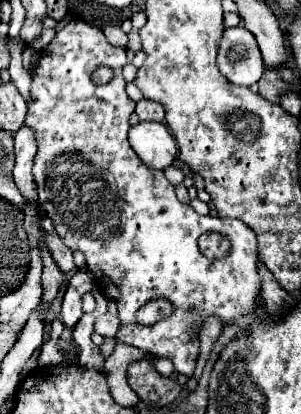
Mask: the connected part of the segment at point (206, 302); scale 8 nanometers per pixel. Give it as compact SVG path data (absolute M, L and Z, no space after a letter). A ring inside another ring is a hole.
M68 22L62 30L56 32L56 38L44 48L42 52L42 58L38 60L36 68L32 70L32 100L28 102L28 114L26 114L26 124L32 126L36 130L36 140L38 140L38 154L34 158L34 182L36 182L36 188L38 188L38 204L40 204L40 210L44 214L48 214L48 218L52 220L54 224L54 230L60 234L60 238L64 240L64 244L72 250L80 250L84 256L86 256L86 266L90 268L90 272L94 274L96 278L96 284L98 288L116 302L118 306L118 314L120 314L120 320L124 322L124 326L120 328L120 334L116 334L116 338L124 344L130 344L130 346L136 346L144 352L150 352L150 354L156 354L156 356L164 356L164 358L170 358L174 368L184 374L184 376L192 376L194 374L194 364L196 364L196 358L198 358L198 332L194 332L194 324L198 320L198 316L206 318L208 314L216 314L222 318L224 324L232 324L236 320L238 314L244 314L248 312L250 308L254 308L260 300L260 276L256 272L256 260L258 260L258 252L256 252L256 236L254 232L240 220L224 220L224 218L216 218L216 216L200 216L192 210L192 206L186 206L182 204L176 194L174 194L174 186L168 182L168 178L164 176L162 170L154 170L150 166L146 166L138 154L130 148L128 144L128 128L130 128L130 114L134 112L134 102L128 98L124 86L124 78L122 78L122 68L126 64L126 52L124 48L120 46L112 46L100 28L96 26L90 26L86 22ZM100 66L106 66L114 72L114 78L108 82L108 84L94 84L92 80L92 74L96 68ZM206 232L216 232L220 236L226 236L230 240L230 252L224 256L224 258L218 258L218 260L208 260L200 248L198 248L198 238ZM160 296L166 296L168 302L172 304L172 314L162 318L160 322L152 324L152 326L140 326L136 322L132 322L136 310L140 306L144 306L146 302L152 302Z

